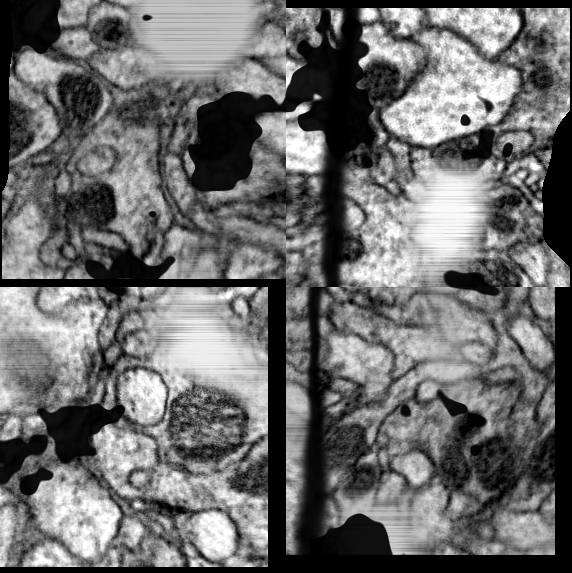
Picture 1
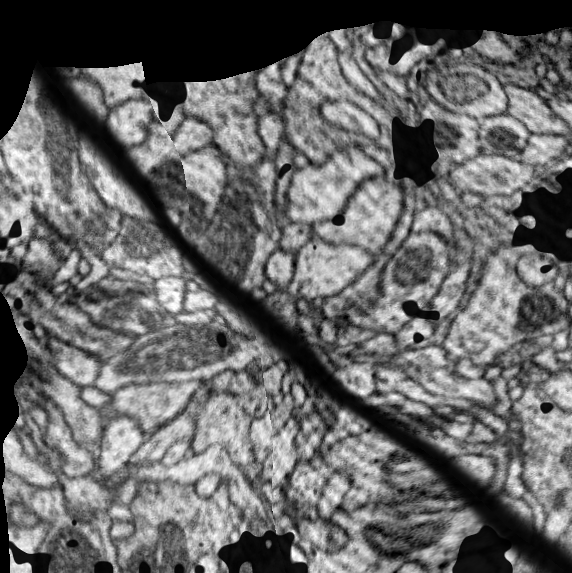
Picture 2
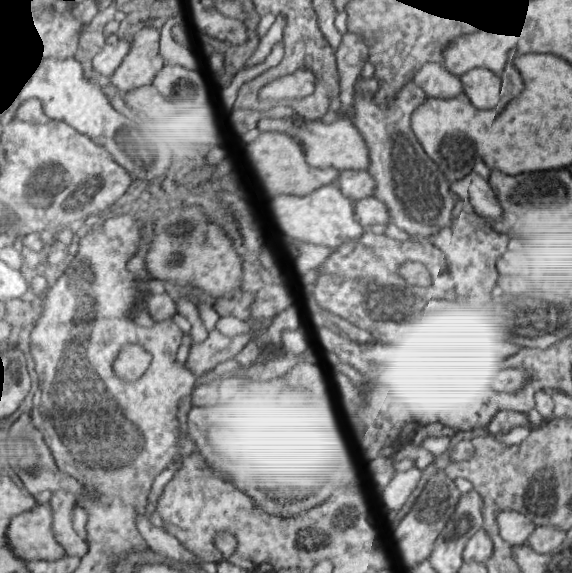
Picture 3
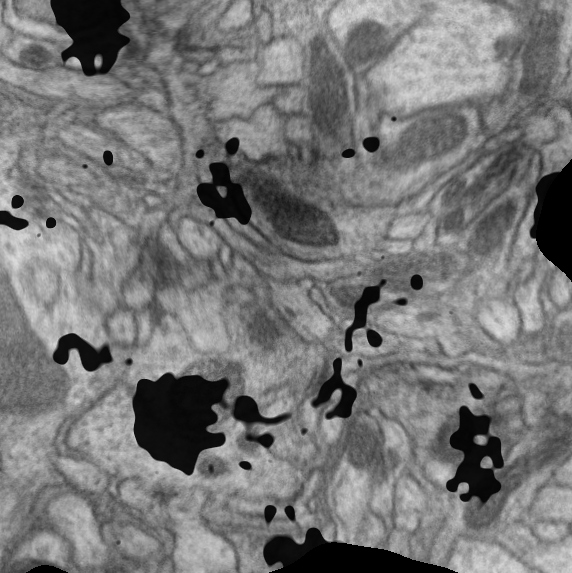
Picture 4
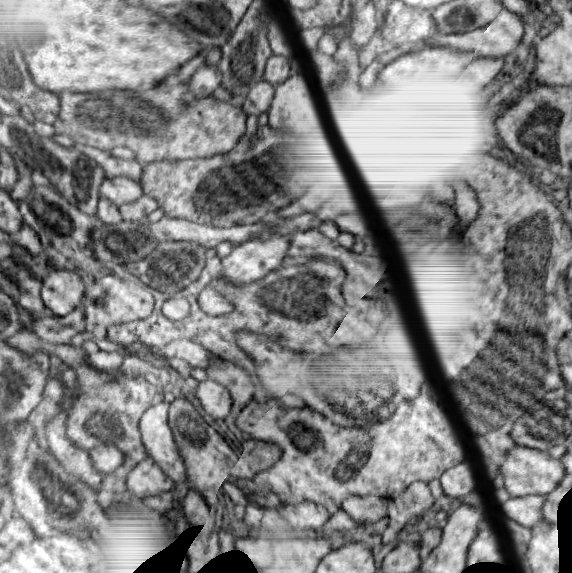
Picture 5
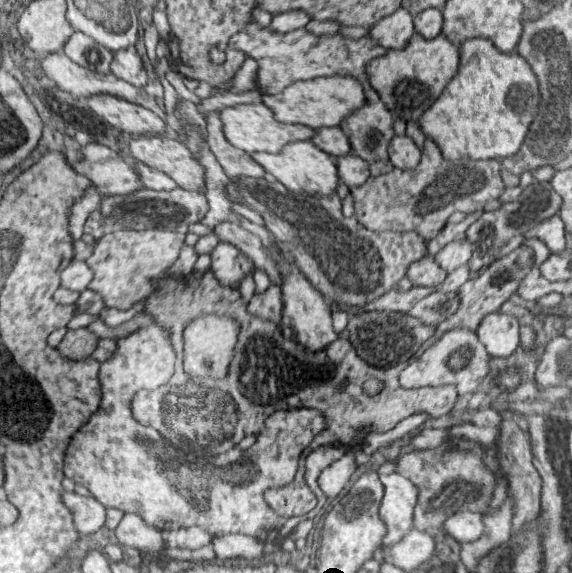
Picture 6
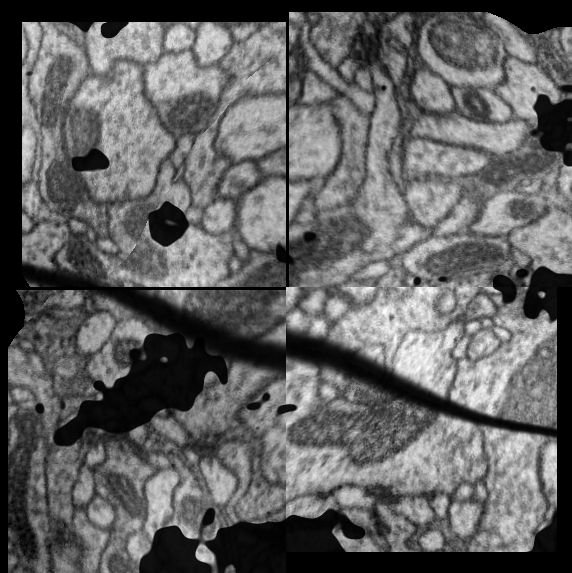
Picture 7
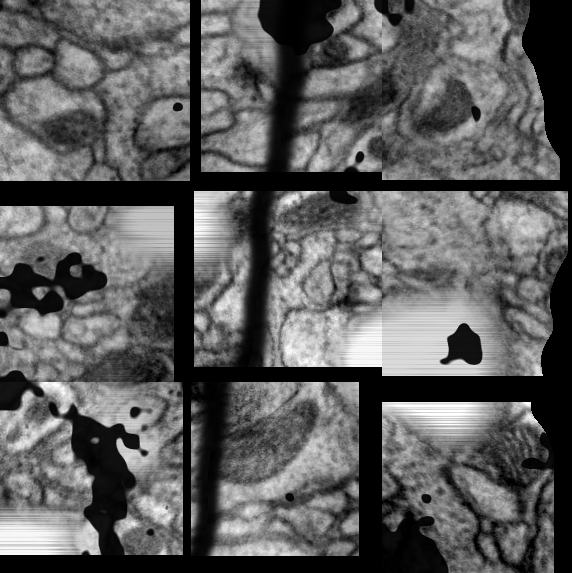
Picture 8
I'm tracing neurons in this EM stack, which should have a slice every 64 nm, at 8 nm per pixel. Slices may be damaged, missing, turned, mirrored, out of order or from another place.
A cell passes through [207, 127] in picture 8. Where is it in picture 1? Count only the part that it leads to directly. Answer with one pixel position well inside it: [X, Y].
[270, 45]

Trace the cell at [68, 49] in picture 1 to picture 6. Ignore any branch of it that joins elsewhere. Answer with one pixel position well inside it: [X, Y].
[71, 77]

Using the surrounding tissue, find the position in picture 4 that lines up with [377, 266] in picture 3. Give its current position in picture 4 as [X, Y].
[286, 186]

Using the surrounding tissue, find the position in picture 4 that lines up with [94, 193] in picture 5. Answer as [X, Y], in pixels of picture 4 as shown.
[439, 223]

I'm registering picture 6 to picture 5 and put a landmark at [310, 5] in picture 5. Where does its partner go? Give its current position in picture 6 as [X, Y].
[206, 64]

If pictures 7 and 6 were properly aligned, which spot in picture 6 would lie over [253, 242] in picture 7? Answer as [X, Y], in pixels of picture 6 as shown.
[332, 193]

